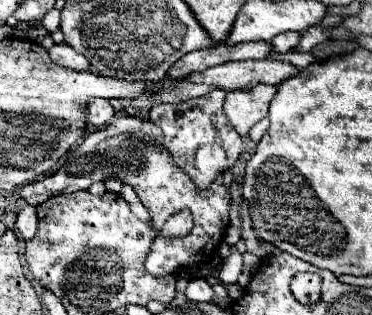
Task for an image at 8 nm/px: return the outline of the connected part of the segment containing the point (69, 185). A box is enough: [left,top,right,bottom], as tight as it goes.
[20,114,230,276]

